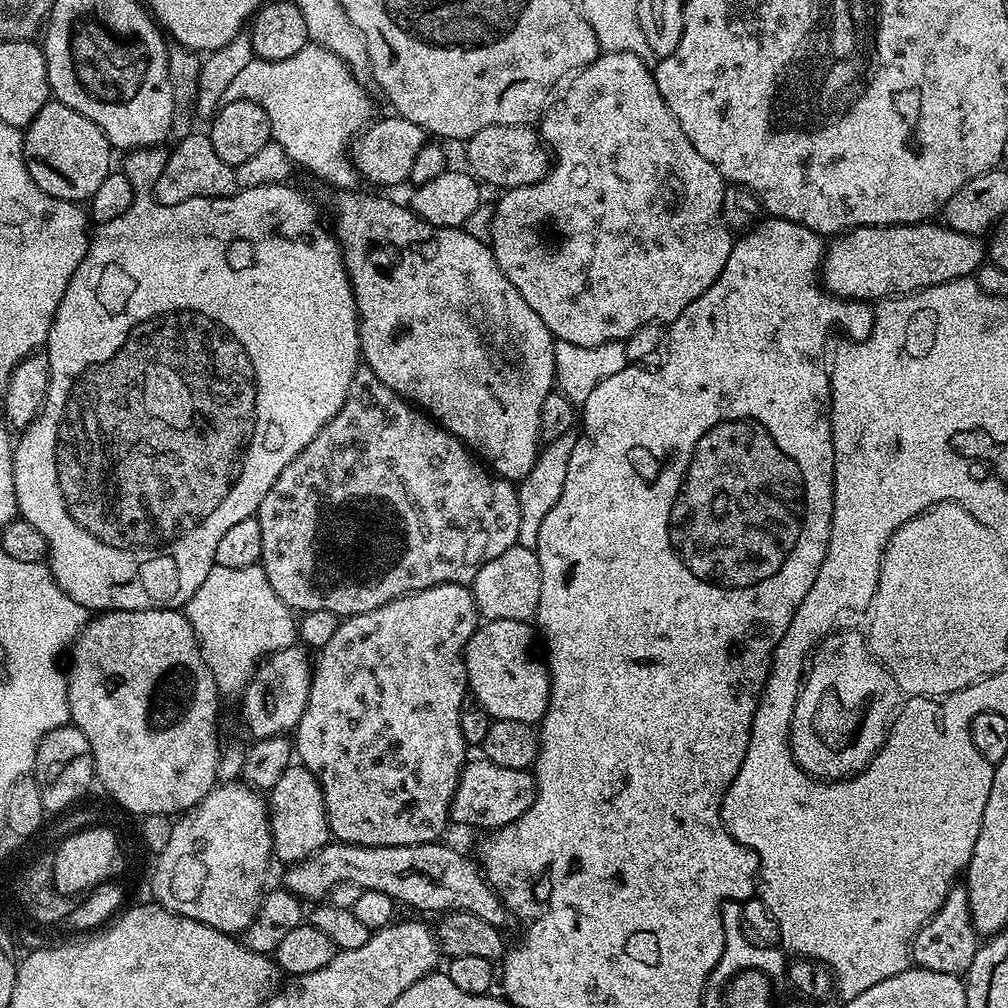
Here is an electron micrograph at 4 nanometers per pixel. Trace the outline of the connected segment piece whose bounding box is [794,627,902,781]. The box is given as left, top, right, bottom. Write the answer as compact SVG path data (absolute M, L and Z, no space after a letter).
M837 627L835 630L829 631L827 635L825 635L824 639L820 641L815 651L811 653L810 667L807 669L807 671L805 671L802 677L800 692L796 696L796 705L794 706L794 712L798 712L798 718L800 718L800 714L806 714L806 720L808 720L808 722L806 722L806 726L822 726L820 730L822 730L824 738L834 740L834 744L838 744L838 748L842 750L842 754L840 754L840 758L842 758L842 760L840 760L840 764L836 766L836 770L834 770L834 772L830 772L831 781L848 778L855 773L861 772L861 770L868 765L864 761L864 742L886 743L886 741L888 741L889 729L892 727L895 721L896 713L899 712L902 707L902 693L900 686L898 682L895 681L895 678L892 677L892 675L888 673L887 669L884 668L883 664L881 664L880 661L872 655L869 645L866 643L865 633L863 631L860 633L856 628L838 628L839 627Z

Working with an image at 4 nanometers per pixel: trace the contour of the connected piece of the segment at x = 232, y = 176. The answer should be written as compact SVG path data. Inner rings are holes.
M207 134L184 136L176 144L176 149L168 152L168 161L158 174L154 189L154 198L159 204L174 206L190 198L222 198L232 196L238 191L236 169L233 165L222 162Z

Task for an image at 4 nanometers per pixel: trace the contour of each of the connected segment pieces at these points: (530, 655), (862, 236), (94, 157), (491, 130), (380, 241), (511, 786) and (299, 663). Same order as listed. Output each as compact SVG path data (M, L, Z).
M484 620L464 647L464 665L468 675L468 692L487 711L493 720L509 720L510 722L526 722L539 725L540 719L548 709L550 698L550 682L548 665L543 659L536 657L532 649L534 628L531 623L522 620Z
M940 222L853 228L827 245L822 284L832 295L846 300L879 302L971 277L985 260L986 244L981 237L962 234Z
M44 104L23 137L24 164L28 167L30 178L47 196L59 200L91 201L94 190L102 186L102 178L106 178L113 167L114 149L108 143L106 134L102 134L90 118L78 114L78 110L70 110L70 106L65 104Z
M527 124L486 126L486 130L478 130L478 134L467 140L466 148L468 148L467 171L481 185L493 184L496 190L530 186L542 179L550 167L550 153L541 140L539 131Z
M337 191L336 201L333 202L332 208L336 211L334 235L344 254L344 265L356 299L356 312L360 315L360 354L363 363L370 370L374 370L377 378L386 382L390 390L394 390L409 404L423 410L441 428L458 437L495 475L513 482L523 480L526 474L530 474L542 447L540 411L542 402L548 393L553 391L556 378L552 333L544 325L542 318L538 318L538 314L530 310L526 298L522 298L522 294L514 290L510 278L502 274L491 247L484 240L474 238L469 232L464 231L463 227L439 228L436 225L430 225L404 204L403 206L395 204L394 201L387 200L384 196L367 196L366 193L360 191Z
M483 758L469 759L460 771L448 818L453 825L469 824L472 828L495 830L522 818L535 800L536 778L531 771L510 770Z
M300 646L282 649L267 657L245 685L240 712L244 715L244 724L252 738L264 740L267 736L283 736L295 729L302 718L302 710L306 710L308 687L312 681L314 664L307 655L309 653Z

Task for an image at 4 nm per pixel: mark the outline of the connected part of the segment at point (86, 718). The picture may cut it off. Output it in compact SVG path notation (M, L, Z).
M151 608L150 610L126 610L125 612L118 612L115 610L105 610L99 614L93 615L89 619L88 623L84 625L84 629L80 631L79 636L76 637L74 643L70 648L70 656L72 652L72 672L67 673L66 679L68 681L68 714L71 723L76 725L78 730L82 730L82 734L86 734L86 742L90 742L90 750L92 751L92 762L94 765L94 776L122 807L128 812L133 812L136 818L143 818L148 815L166 815L169 817L175 817L177 814L183 814L188 811L188 809L193 808L195 804L199 804L201 798L206 795L206 793L212 791L216 787L216 774L215 768L220 762L220 756L222 753L222 743L220 744L220 732L216 727L220 724L220 701L222 701L222 695L219 689L216 688L214 674L211 672L210 667L203 660L203 652L200 649L200 644L196 639L195 630L192 629L191 622L188 621L188 617L183 611L177 610L175 608Z

